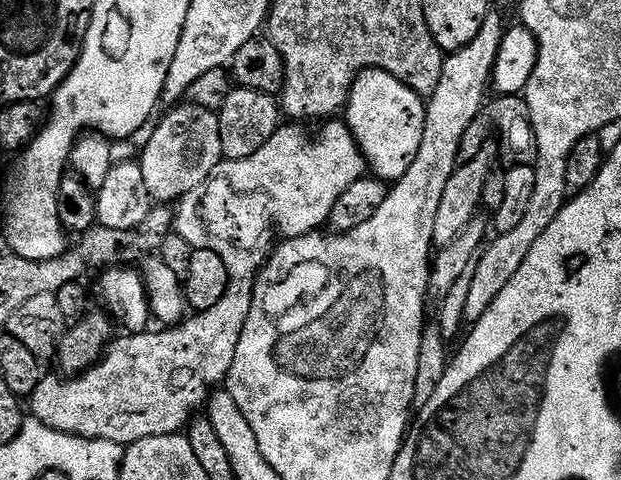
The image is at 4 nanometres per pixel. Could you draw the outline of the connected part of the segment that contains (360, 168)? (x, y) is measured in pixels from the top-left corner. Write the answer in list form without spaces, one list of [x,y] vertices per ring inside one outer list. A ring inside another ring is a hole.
[[[341,120],[326,121],[322,125],[325,127],[318,132],[317,138],[312,138],[301,127],[304,125],[282,125],[281,129],[275,132],[275,136],[271,136],[271,140],[267,140],[267,144],[263,144],[263,148],[259,148],[259,152],[255,152],[255,156],[247,156],[243,160],[235,160],[234,162],[228,160],[222,161],[213,177],[208,178],[203,184],[199,184],[199,188],[187,192],[187,196],[182,198],[175,206],[175,233],[183,236],[183,240],[187,240],[187,244],[191,244],[194,250],[210,250],[211,252],[215,252],[219,256],[219,260],[223,260],[223,264],[227,264],[229,287],[223,296],[223,300],[219,300],[219,304],[215,304],[215,308],[194,313],[192,317],[180,323],[176,328],[157,328],[157,331],[154,329],[152,332],[133,332],[125,336],[129,338],[119,339],[120,337],[118,337],[106,349],[105,353],[101,355],[100,362],[96,362],[94,366],[89,367],[88,370],[76,376],[60,376],[61,378],[46,376],[42,378],[39,388],[35,388],[35,392],[31,396],[31,403],[33,402],[32,417],[36,421],[47,424],[64,434],[74,434],[81,439],[94,438],[95,440],[111,440],[126,448],[132,446],[134,442],[142,442],[144,438],[150,438],[151,436],[167,436],[168,434],[182,433],[194,421],[195,415],[198,413],[196,410],[200,406],[202,409],[208,403],[211,391],[214,388],[220,387],[228,379],[229,373],[231,372],[231,364],[235,364],[235,348],[239,348],[239,336],[243,336],[243,328],[247,324],[247,316],[251,316],[251,304],[253,303],[253,293],[257,287],[257,276],[264,268],[265,263],[269,261],[269,256],[275,249],[273,233],[278,230],[281,233],[280,237],[286,239],[298,238],[304,234],[312,234],[320,231],[328,223],[331,212],[335,208],[335,202],[339,200],[339,196],[343,196],[343,192],[347,192],[347,188],[351,188],[351,184],[355,184],[360,178],[366,177],[367,159],[365,155],[362,154],[359,144],[353,138],[353,133],[349,131],[348,125],[344,121],[337,121]]]

